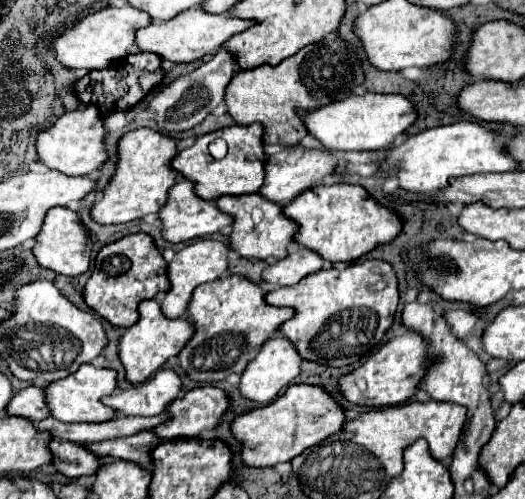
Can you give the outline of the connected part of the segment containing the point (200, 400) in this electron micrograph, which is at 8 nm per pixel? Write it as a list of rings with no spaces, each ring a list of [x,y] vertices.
[[[203,386],[185,392],[173,406],[169,414],[173,418],[165,426],[157,426],[157,436],[163,440],[173,438],[197,438],[205,430],[215,430],[229,410],[231,398],[227,392],[215,386]]]

